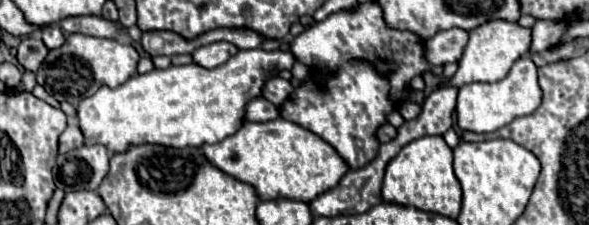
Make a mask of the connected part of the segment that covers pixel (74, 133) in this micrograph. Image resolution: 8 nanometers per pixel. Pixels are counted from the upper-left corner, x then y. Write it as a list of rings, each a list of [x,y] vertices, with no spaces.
[[[69,119],[67,129],[59,135],[59,153],[73,151],[73,149],[77,149],[81,145],[83,145],[83,135],[81,135],[81,131],[77,127],[77,121]]]

